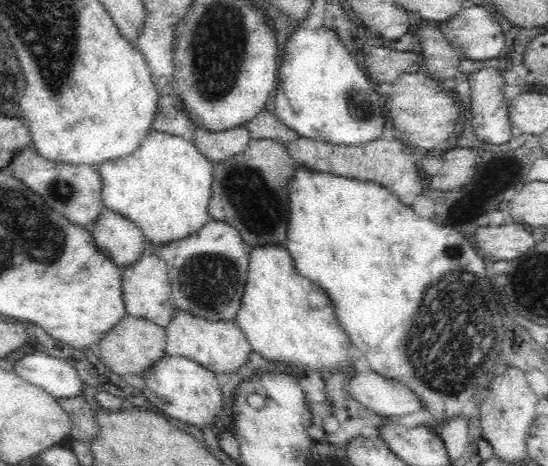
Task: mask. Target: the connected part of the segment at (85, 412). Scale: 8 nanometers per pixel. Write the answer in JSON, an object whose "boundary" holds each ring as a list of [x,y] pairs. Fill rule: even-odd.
{"boundary":[[[84,396],[56,398],[56,400],[57,404],[69,415],[72,426],[70,435],[73,438],[89,443],[101,433],[96,413],[89,406]]]}

